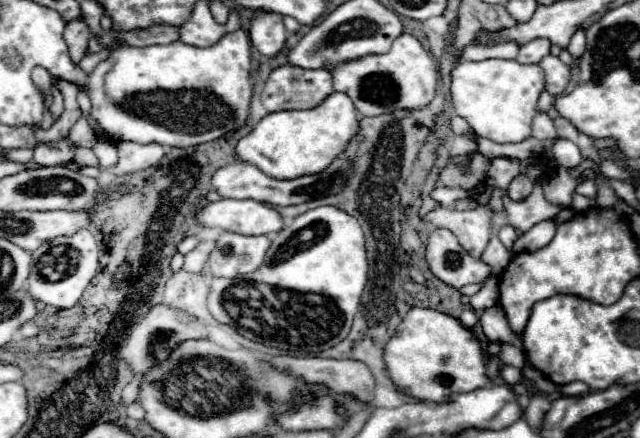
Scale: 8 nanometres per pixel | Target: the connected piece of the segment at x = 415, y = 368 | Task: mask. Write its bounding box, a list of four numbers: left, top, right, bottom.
[383,307,489,403]

